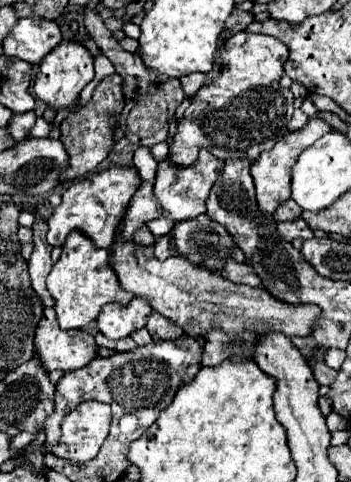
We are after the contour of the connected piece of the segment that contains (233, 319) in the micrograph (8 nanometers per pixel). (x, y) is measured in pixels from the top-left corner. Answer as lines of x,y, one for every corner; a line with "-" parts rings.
122,223
116,231
114,245
110,247
110,265
120,279
122,289
142,297
150,303
150,307
170,321
178,323
190,337
206,335
210,329
222,331
256,331
256,333
284,333
288,337
298,335
306,337
312,331
316,317
320,317
320,309
316,305
288,305
274,297
270,297
264,289
246,287
238,283
230,283
228,279
214,275
206,269
198,269
190,261
178,257
168,257
166,261
158,261
154,257
154,247
142,247
134,241
126,243
122,239

